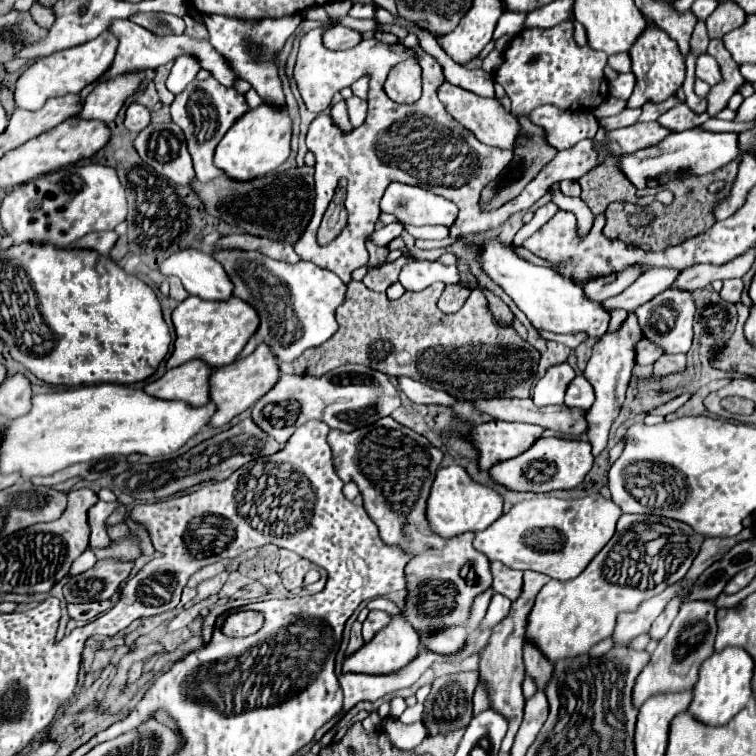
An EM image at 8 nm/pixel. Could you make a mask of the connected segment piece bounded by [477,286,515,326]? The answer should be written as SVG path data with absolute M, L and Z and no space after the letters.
M477 286L477 288L483 290L483 294L485 294L485 298L487 298L487 310L493 314L495 322L501 322L503 326L511 326L513 320L515 320L515 316L513 316L513 312L509 310L509 306L507 306L497 294L493 294L491 290L487 290L487 288L483 288L483 286Z

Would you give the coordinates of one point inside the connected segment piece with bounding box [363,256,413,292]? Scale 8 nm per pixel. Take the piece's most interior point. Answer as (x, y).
(377, 279)

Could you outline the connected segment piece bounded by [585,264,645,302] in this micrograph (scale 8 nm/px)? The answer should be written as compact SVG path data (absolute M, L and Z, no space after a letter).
M633 264L633 266L627 266L621 272L607 274L607 276L601 276L601 278L593 278L593 280L585 282L585 294L589 294L589 298L597 298L597 302L603 302L611 296L621 294L641 274L645 274L645 266L641 266L641 264L635 266Z

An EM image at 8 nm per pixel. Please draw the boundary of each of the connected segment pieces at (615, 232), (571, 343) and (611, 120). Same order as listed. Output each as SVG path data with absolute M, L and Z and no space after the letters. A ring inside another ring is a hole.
M741 158L733 160L731 164L723 166L721 170L715 170L711 174L705 174L705 176L693 176L689 180L681 180L681 182L673 182L671 186L667 186L673 194L675 194L675 200L669 205L661 204L659 201L654 201L653 204L640 207L637 204L631 202L611 202L605 210L605 218L607 218L607 224L603 228L603 234L609 238L609 240L621 240L625 244L631 244L631 246L637 246L637 248L643 248L643 250L649 250L649 252L657 252L657 250L665 250L667 246L675 246L675 244L681 244L685 242L687 238L693 238L701 232L705 232L707 228L711 228L715 224L715 218L709 214L709 206L713 206L717 200L725 198L727 192L731 190L731 184L733 184L733 178L737 174L737 166L739 166ZM717 180L723 180L725 182L725 188L719 190L717 194L709 194L707 186L711 182L717 182ZM635 212L649 212L653 214L651 222L647 226L631 226L629 224L629 218L631 214Z
M539 332L543 338L547 338L547 340L555 340L555 342L561 342L561 344L565 344L565 346L569 346L569 348L577 348L581 342L585 342L589 336L585 336L585 334L551 334L551 332Z
M625 108L621 114L617 116L609 116L609 118L597 118L601 126L605 126L607 130L613 130L613 128L623 128L623 126L629 126L629 124L635 124L641 116L641 110L639 108Z

